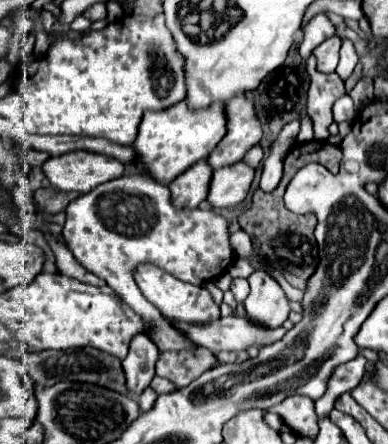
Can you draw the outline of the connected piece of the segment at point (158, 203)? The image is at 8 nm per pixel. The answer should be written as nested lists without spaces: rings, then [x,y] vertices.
[[[138,172],[110,180],[72,200],[66,206],[62,236],[74,258],[86,270],[106,280],[106,284],[114,288],[134,312],[146,316],[146,320],[158,320],[158,324],[166,328],[166,340],[162,340],[162,348],[166,350],[192,348],[194,344],[190,344],[190,340],[186,340],[176,328],[170,328],[170,324],[160,318],[158,310],[148,310],[148,300],[144,300],[140,288],[134,284],[132,270],[142,262],[152,262],[182,281],[204,286],[208,280],[224,274],[234,260],[228,222],[222,214],[208,208],[178,210],[172,204],[168,186]]]

